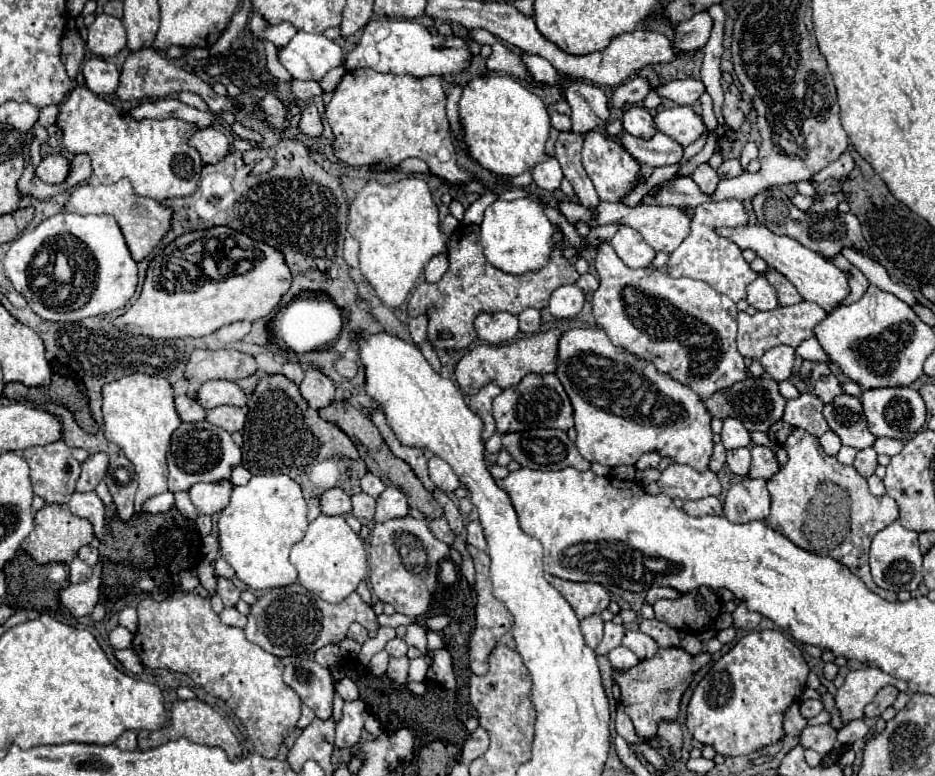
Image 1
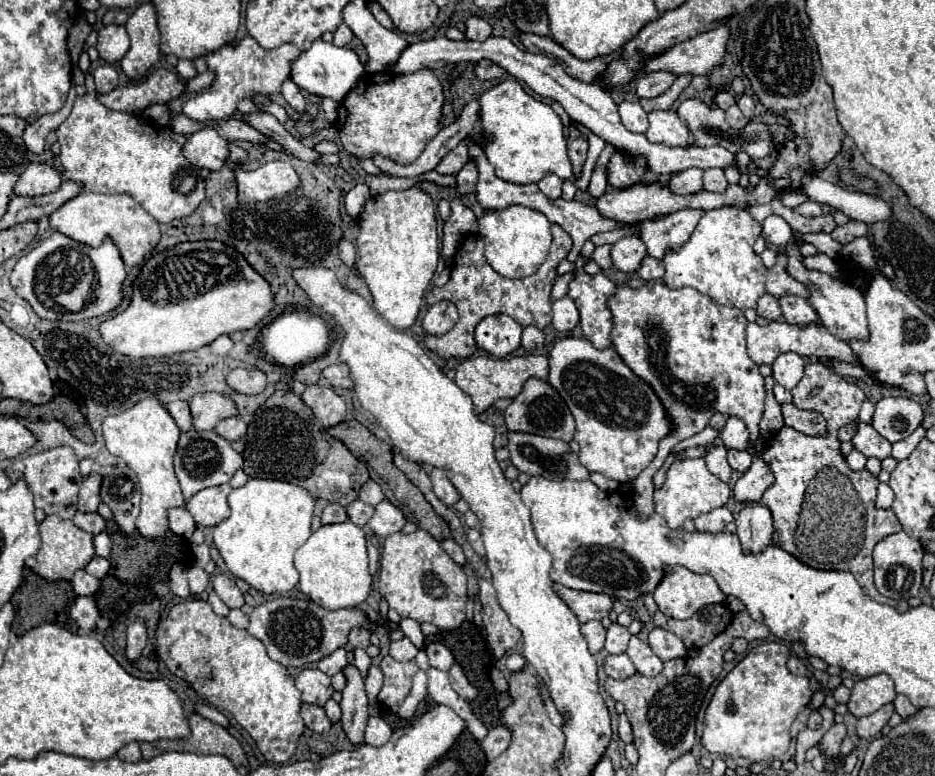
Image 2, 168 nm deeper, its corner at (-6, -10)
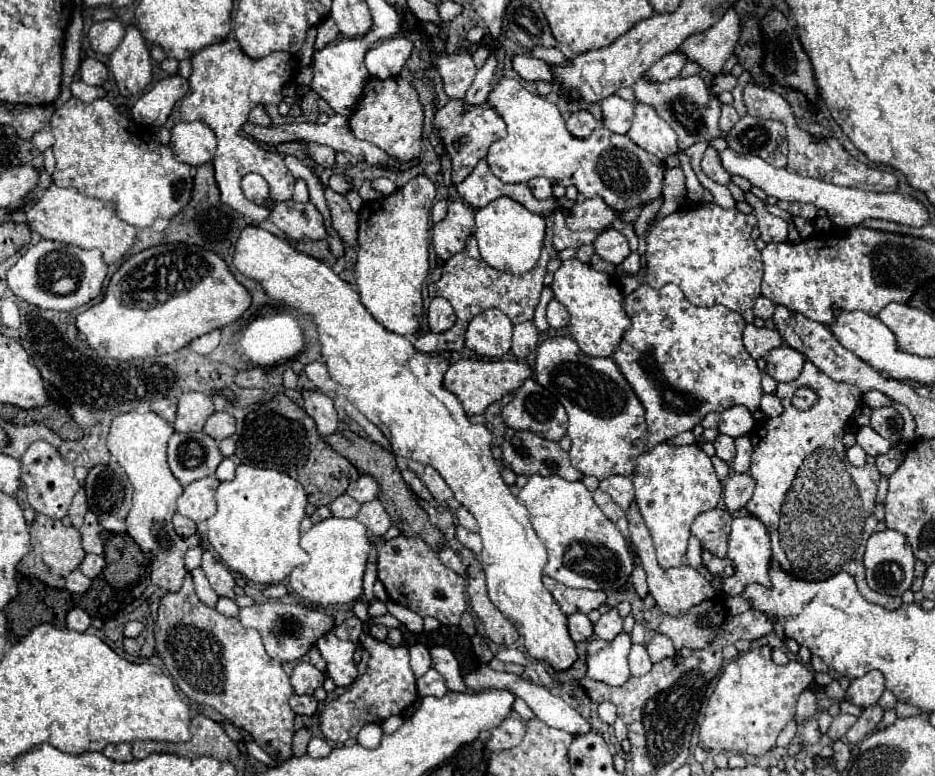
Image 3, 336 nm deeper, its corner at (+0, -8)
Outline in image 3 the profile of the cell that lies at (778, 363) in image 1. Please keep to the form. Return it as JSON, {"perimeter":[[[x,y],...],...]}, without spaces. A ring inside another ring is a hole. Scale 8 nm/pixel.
{"perimeter":[[[785,344],[779,348],[773,348],[765,356],[765,360],[767,360],[767,372],[771,374],[771,378],[775,382],[791,382],[791,380],[799,378],[801,368],[805,364],[803,354]]]}

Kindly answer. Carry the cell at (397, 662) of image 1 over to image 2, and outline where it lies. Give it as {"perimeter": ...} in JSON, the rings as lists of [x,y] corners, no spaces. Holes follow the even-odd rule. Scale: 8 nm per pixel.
{"perimeter":[[[385,656],[381,662],[381,670],[385,674],[385,682],[377,700],[381,706],[397,712],[403,698],[409,694],[411,680],[419,668],[415,662],[397,662],[391,656]]]}

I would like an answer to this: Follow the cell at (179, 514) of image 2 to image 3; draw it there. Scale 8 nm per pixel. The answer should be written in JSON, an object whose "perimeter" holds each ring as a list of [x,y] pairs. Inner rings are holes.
{"perimeter":[[[175,514],[175,516],[173,516],[173,526],[175,526],[175,532],[177,532],[179,536],[183,536],[183,538],[195,534],[195,530],[197,530],[197,528],[195,528],[195,522],[189,520],[189,518],[185,518],[185,516],[181,516],[181,514]]]}

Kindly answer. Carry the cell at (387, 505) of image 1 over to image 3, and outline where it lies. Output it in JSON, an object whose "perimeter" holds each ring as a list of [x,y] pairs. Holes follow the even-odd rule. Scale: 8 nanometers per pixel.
{"perimeter":[[[379,500],[361,504],[361,510],[355,518],[361,524],[365,524],[375,536],[383,536],[391,528],[391,520],[389,520],[389,516]]]}

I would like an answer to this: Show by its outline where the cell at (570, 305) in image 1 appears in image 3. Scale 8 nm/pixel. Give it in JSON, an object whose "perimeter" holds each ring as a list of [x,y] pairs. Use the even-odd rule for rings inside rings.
{"perimeter":[[[555,298],[549,302],[547,306],[547,322],[551,328],[563,328],[569,322],[569,312],[565,310],[565,306],[561,302],[557,302]]]}

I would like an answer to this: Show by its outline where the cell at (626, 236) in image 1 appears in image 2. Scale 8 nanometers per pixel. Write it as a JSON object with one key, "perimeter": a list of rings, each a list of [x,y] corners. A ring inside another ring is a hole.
{"perimeter":[[[627,236],[621,238],[619,242],[613,244],[611,248],[611,258],[613,266],[621,272],[637,272],[643,258],[647,256],[645,244],[637,236]]]}

